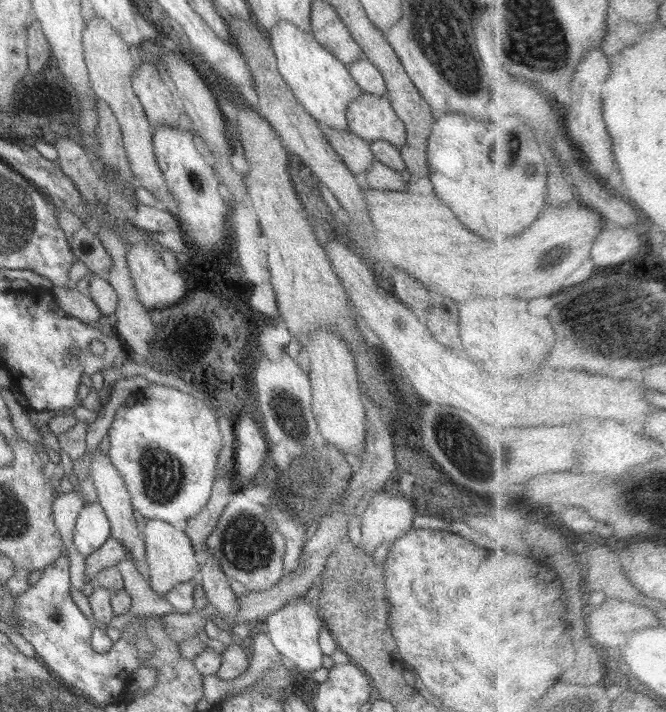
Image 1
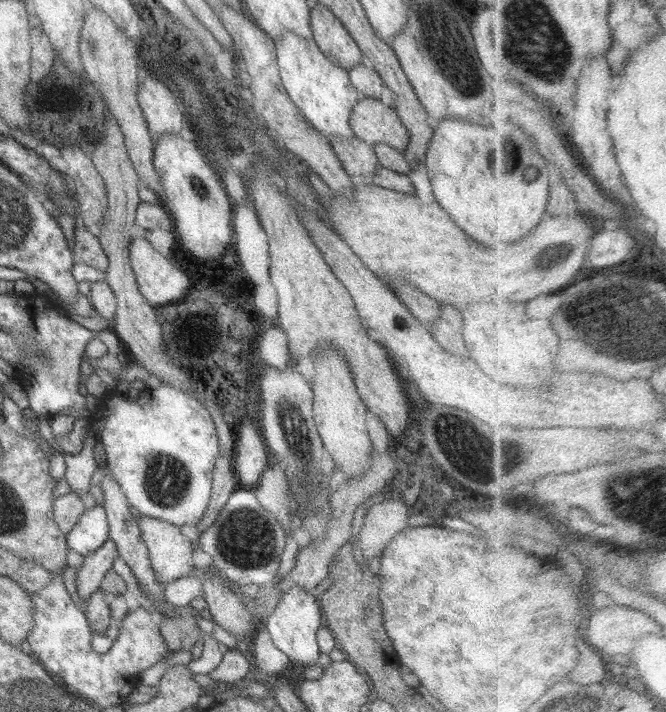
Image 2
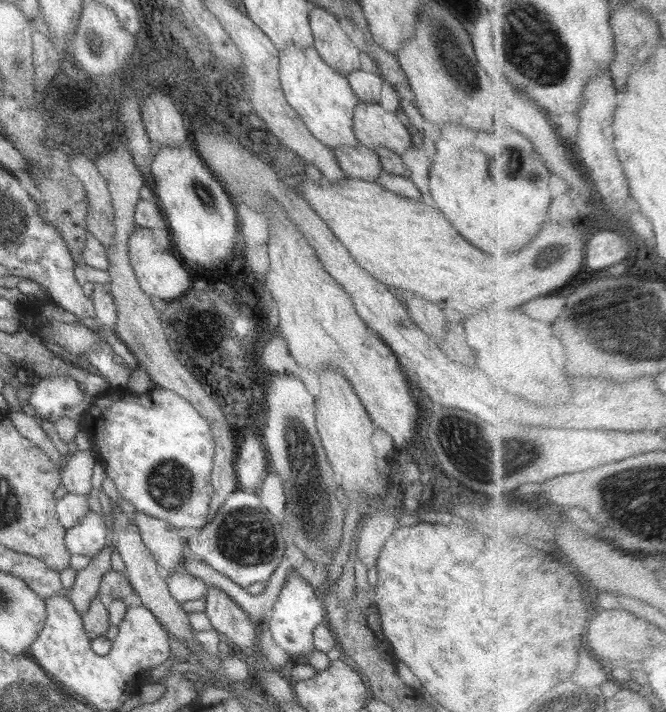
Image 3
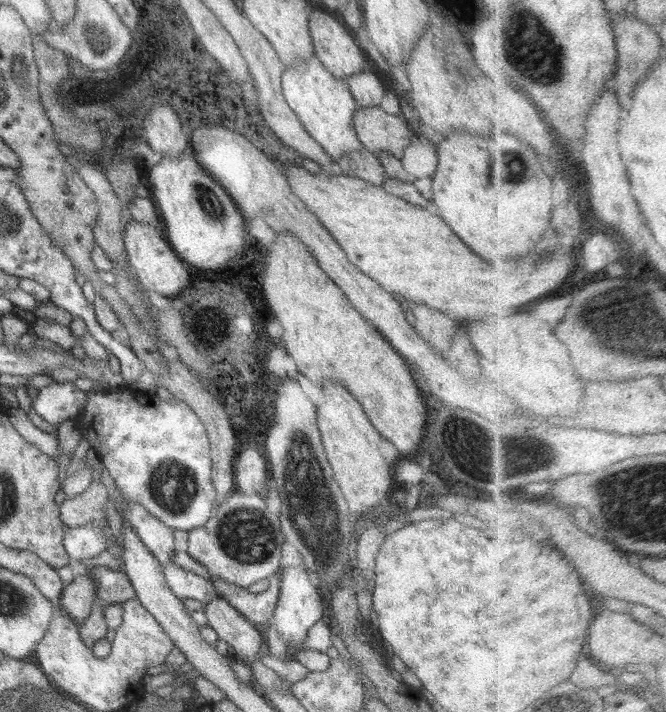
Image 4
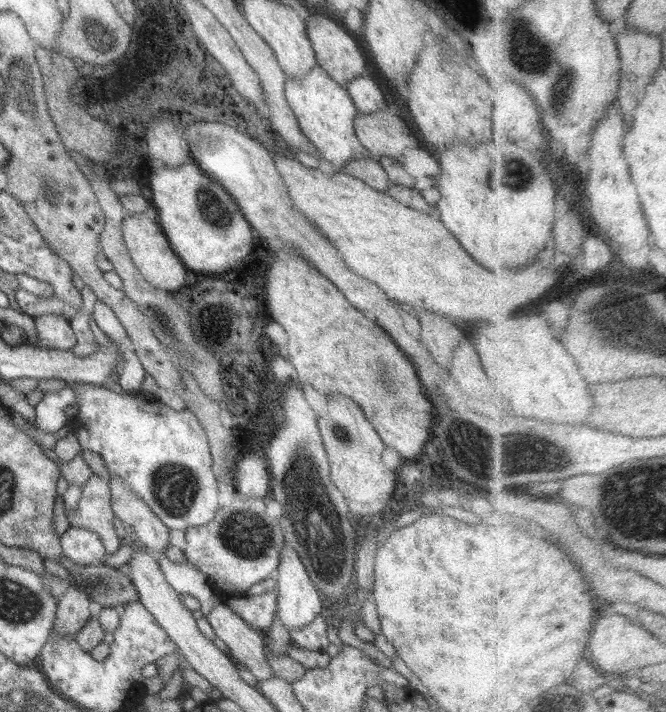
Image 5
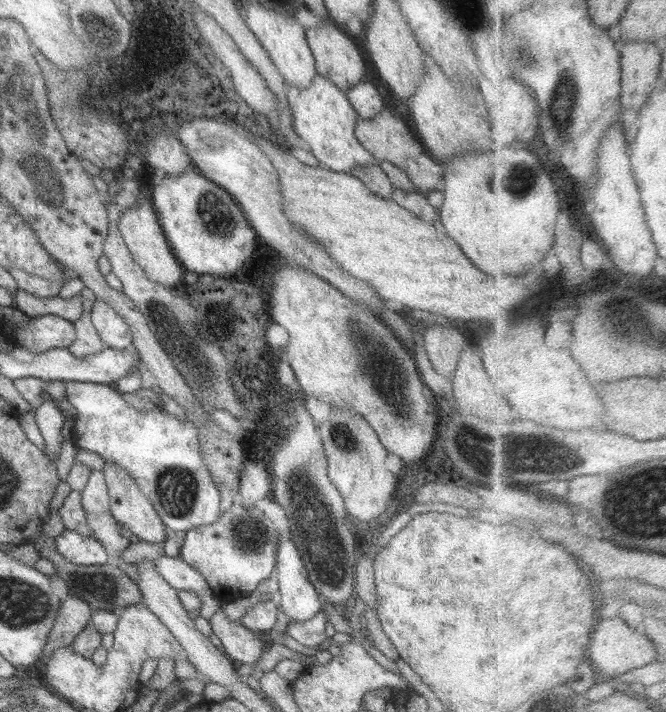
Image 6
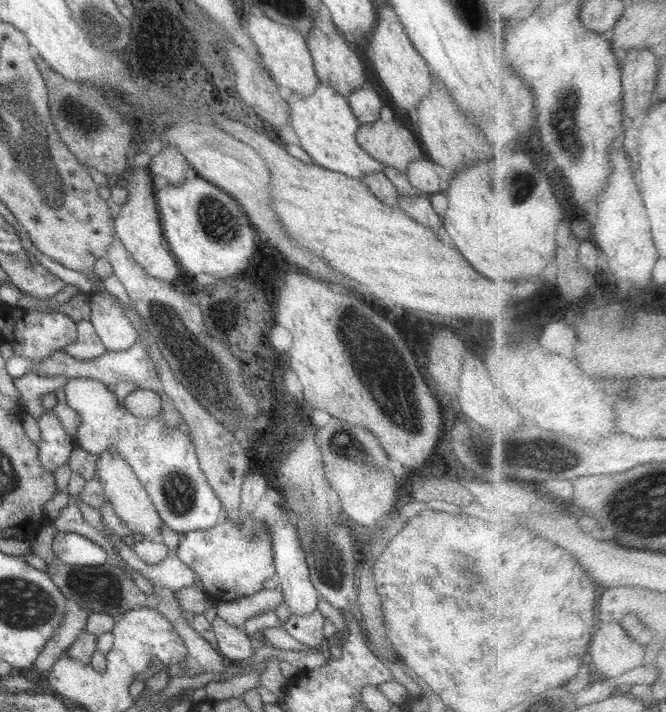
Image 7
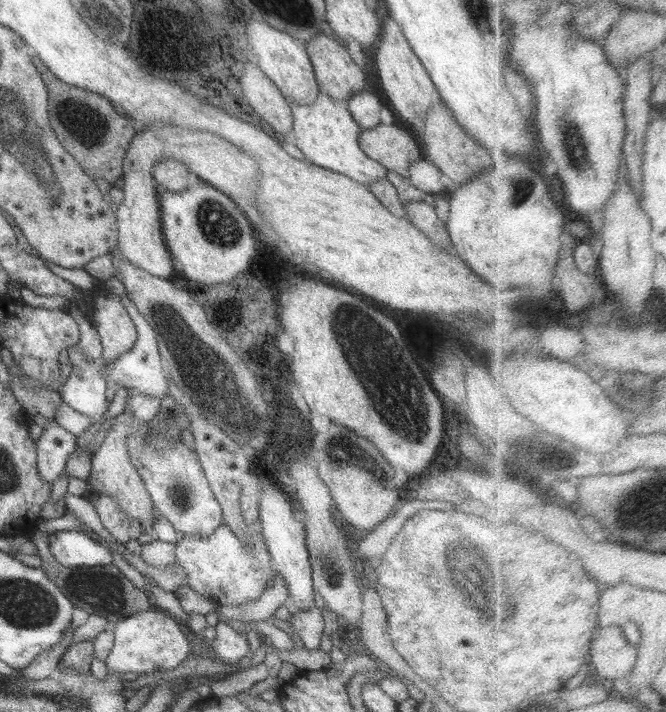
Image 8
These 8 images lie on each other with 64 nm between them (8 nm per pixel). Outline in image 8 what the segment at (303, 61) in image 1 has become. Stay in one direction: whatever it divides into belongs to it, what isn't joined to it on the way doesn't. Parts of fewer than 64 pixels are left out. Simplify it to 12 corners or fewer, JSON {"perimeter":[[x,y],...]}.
{"perimeter":[[292,101],[307,162],[366,187],[388,170],[360,148],[346,102]]}

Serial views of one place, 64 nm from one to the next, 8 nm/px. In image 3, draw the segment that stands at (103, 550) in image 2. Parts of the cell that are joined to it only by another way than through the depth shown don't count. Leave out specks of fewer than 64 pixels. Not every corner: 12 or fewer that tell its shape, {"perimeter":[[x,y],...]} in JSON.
{"perimeter":[[107,543],[65,591],[84,616],[99,595],[102,576],[111,569]]}

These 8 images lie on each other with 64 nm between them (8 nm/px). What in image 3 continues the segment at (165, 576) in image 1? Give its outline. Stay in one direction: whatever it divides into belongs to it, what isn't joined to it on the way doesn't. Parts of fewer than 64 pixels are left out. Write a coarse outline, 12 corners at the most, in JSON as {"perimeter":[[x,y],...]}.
{"perimeter":[[144,512],[133,516],[161,572],[183,570],[186,539]]}

